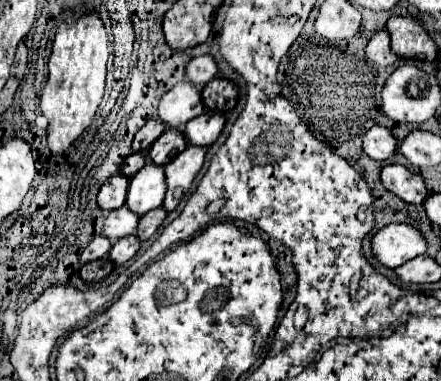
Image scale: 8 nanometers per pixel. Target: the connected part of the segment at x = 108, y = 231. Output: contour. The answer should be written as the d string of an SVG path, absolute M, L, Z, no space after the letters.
M125 206L111 210L109 216L105 218L105 224L103 224L103 236L113 244L119 238L133 234L137 222L139 222L139 216L131 214L131 210L127 210Z

